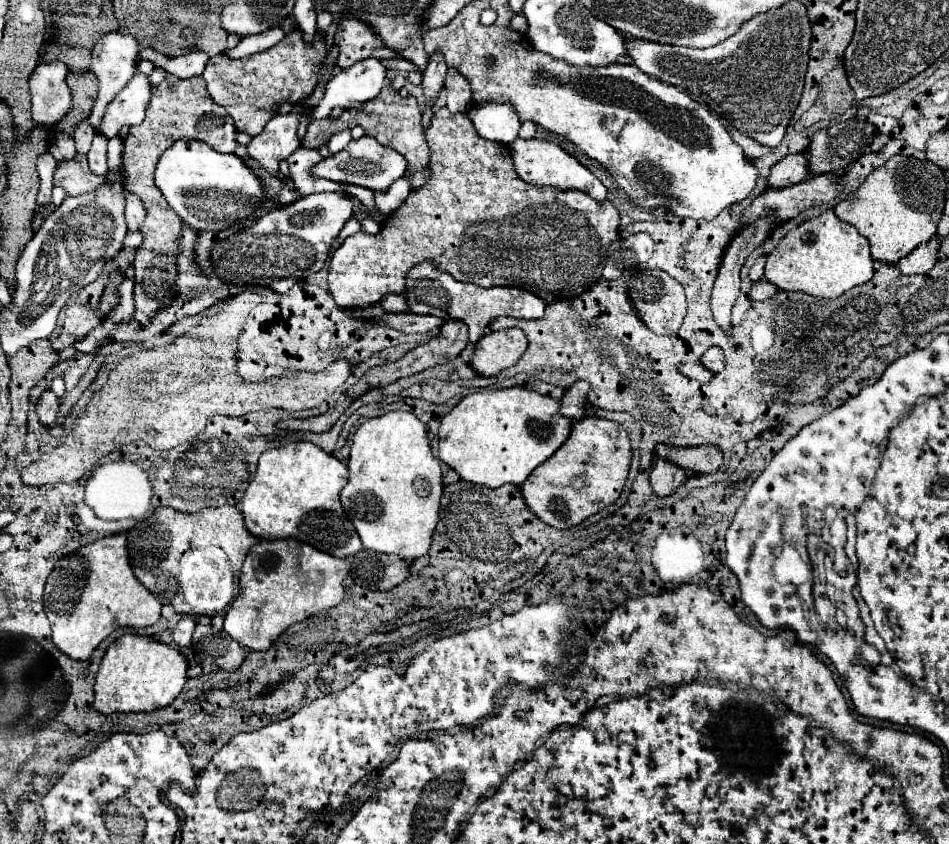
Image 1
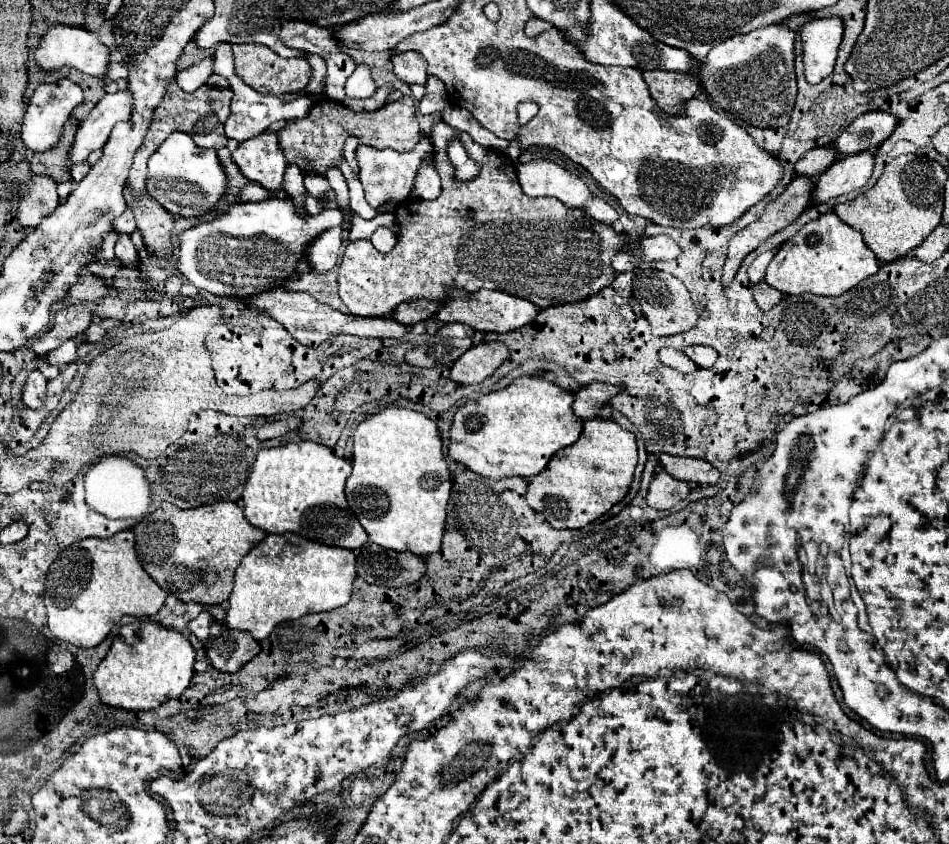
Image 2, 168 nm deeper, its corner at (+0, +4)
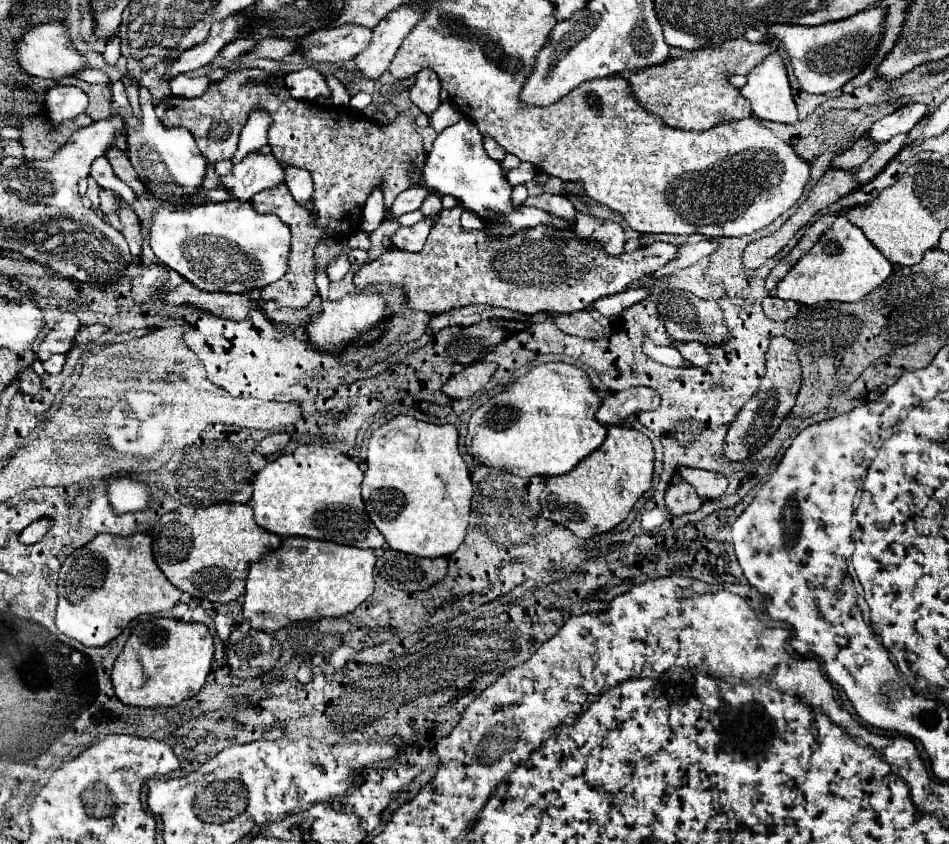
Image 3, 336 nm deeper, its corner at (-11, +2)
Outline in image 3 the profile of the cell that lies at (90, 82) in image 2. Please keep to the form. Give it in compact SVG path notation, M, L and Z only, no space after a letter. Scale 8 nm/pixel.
M64 77L60 81L56 81L58 85L74 85L74 87L80 87L90 103L86 107L86 115L90 115L94 121L102 121L106 117L110 117L110 103L112 103L112 93L110 93L110 87L108 85L92 85L92 83L84 83L84 81L78 81L74 77Z

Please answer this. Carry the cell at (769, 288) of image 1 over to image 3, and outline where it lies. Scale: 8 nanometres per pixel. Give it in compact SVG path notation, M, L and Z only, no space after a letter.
M766 297L762 301L762 309L768 319L772 321L788 321L798 313L798 303L796 301L782 301L778 297Z

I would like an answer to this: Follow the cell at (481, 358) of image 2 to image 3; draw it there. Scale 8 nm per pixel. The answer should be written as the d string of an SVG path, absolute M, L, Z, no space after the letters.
M474 363L474 365L468 365L462 373L450 377L444 383L442 391L450 399L472 397L474 393L478 393L490 381L490 377L494 375L494 371L496 371L494 363Z

